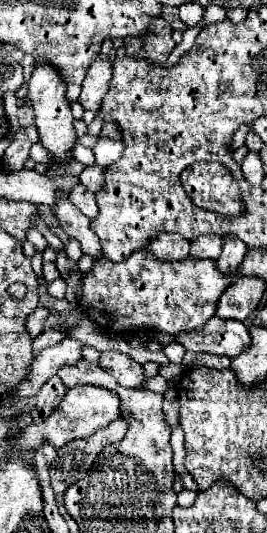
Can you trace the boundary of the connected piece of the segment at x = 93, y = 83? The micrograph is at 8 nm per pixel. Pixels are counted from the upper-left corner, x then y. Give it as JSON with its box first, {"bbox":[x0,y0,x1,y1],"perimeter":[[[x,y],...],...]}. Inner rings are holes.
{"bbox":[80,55,112,113],"perimeter":[[[98,55],[82,85],[80,103],[84,109],[90,109],[94,113],[100,109],[102,97],[108,93],[110,87],[110,75],[112,75],[112,63],[108,59],[100,59]]]}

